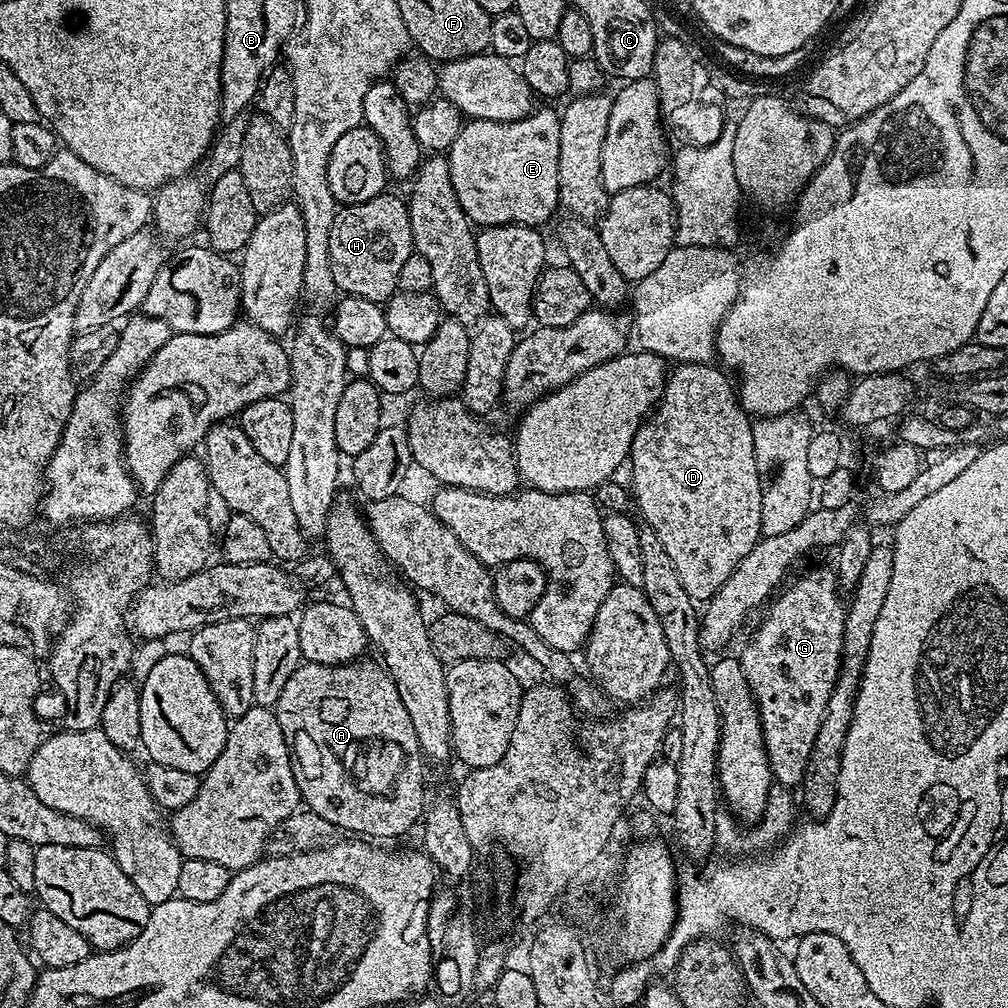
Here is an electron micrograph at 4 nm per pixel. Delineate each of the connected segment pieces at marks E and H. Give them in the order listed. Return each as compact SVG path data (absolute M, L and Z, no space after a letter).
M544 108L533 111L531 116L515 120L514 122L494 122L493 120L469 119L464 125L464 129L454 138L451 148L446 155L448 164L451 166L451 178L454 188L458 194L458 202L462 210L467 214L468 219L476 226L491 226L494 224L527 224L529 226L544 226L544 223L552 216L552 211L557 211L560 203L560 191L558 190L558 134L560 133L559 115L550 109Z
M381 194L361 204L341 207L330 230L330 274L334 274L337 289L344 296L366 298L378 305L392 299L400 282L402 266L405 265L406 258L414 254L408 205L401 197L399 200L396 196L388 195Z

